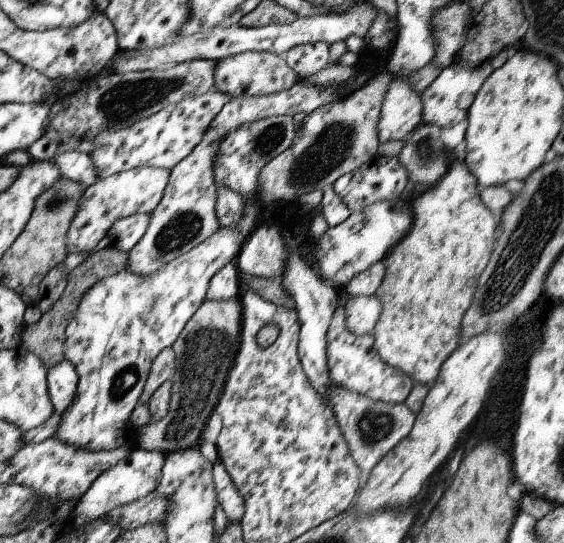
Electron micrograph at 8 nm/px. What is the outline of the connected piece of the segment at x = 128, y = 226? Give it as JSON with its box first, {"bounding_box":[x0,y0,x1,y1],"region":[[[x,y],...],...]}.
{"bounding_box":[105,213,150,253],"region":[[[138,213],[128,218],[119,218],[105,234],[110,238],[110,246],[129,253],[143,238],[150,224],[150,215]]]}

